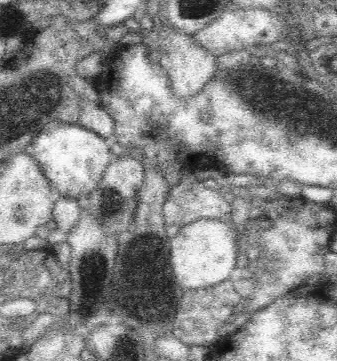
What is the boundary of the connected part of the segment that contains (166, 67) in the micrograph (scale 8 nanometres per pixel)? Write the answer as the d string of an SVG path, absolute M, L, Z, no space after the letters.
M159 22L155 24L153 32L143 32L147 34L153 44L157 46L157 52L159 54L159 60L161 60L161 68L163 72L167 72L169 76L169 82L171 82L171 94L175 100L191 100L195 96L199 96L203 92L203 88L215 78L217 74L217 56L213 56L209 50L205 50L203 46L199 46L191 34L185 34L177 28L173 28L171 24L167 22Z

